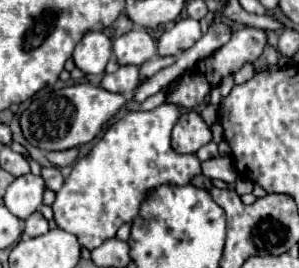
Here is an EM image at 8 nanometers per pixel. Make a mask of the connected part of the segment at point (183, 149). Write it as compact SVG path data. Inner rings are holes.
M195 111L183 113L173 129L173 149L181 155L197 153L199 147L207 145L211 141L211 131L203 123L201 115Z

